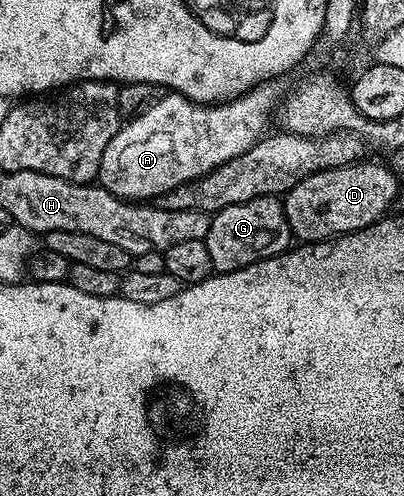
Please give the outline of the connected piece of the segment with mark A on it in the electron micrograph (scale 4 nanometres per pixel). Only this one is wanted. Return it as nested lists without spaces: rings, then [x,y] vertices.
[[[274,81],[259,83],[251,91],[245,91],[238,99],[229,99],[227,103],[217,105],[194,103],[182,95],[168,93],[144,114],[133,116],[119,126],[112,141],[108,141],[108,149],[104,149],[97,182],[105,191],[111,191],[117,199],[154,201],[157,200],[154,199],[157,195],[158,198],[164,197],[182,183],[190,183],[212,173],[220,165],[232,161],[232,157],[240,157],[240,153],[252,149],[252,145],[260,142],[271,130],[270,118],[273,115],[275,118],[276,108],[284,95],[278,85]]]

